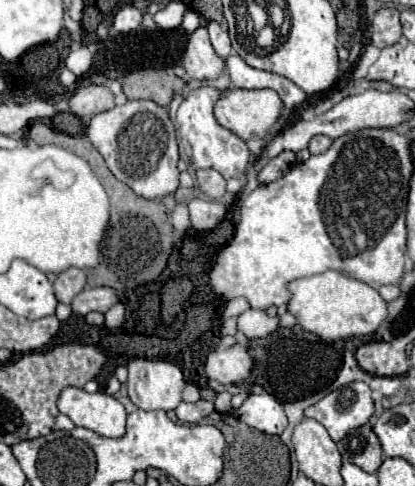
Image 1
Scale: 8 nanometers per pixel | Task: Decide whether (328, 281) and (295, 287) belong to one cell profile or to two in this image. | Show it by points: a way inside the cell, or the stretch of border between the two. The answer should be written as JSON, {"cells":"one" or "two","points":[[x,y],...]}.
{"cells":"one","points":[[311,285]]}

